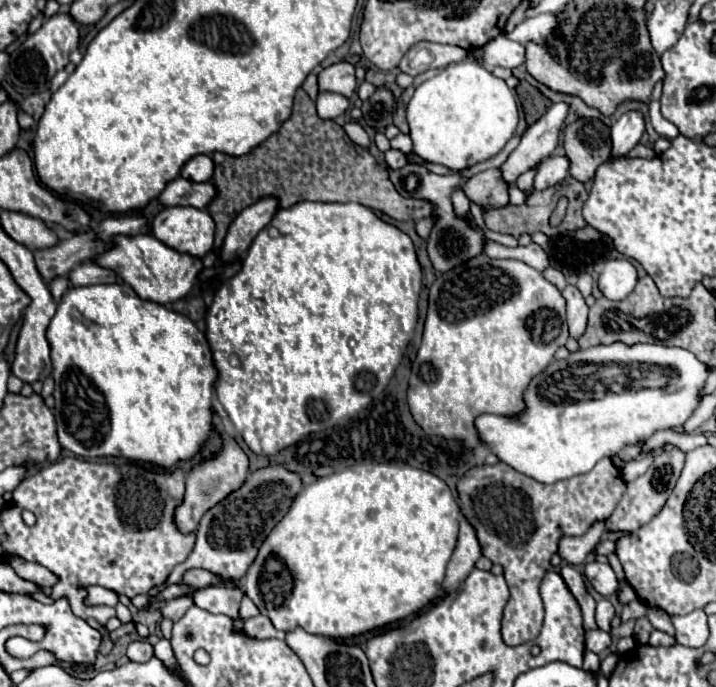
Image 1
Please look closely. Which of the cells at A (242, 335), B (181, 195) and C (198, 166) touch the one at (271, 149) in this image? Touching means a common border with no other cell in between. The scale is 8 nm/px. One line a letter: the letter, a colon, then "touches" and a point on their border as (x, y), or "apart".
A: touches (330, 201)
B: touches (216, 193)
C: touches (213, 166)

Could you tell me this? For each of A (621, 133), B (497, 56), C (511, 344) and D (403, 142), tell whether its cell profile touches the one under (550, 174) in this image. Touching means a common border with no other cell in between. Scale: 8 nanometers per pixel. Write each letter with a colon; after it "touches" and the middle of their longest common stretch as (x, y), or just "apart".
A: apart
B: apart
C: apart
D: apart

